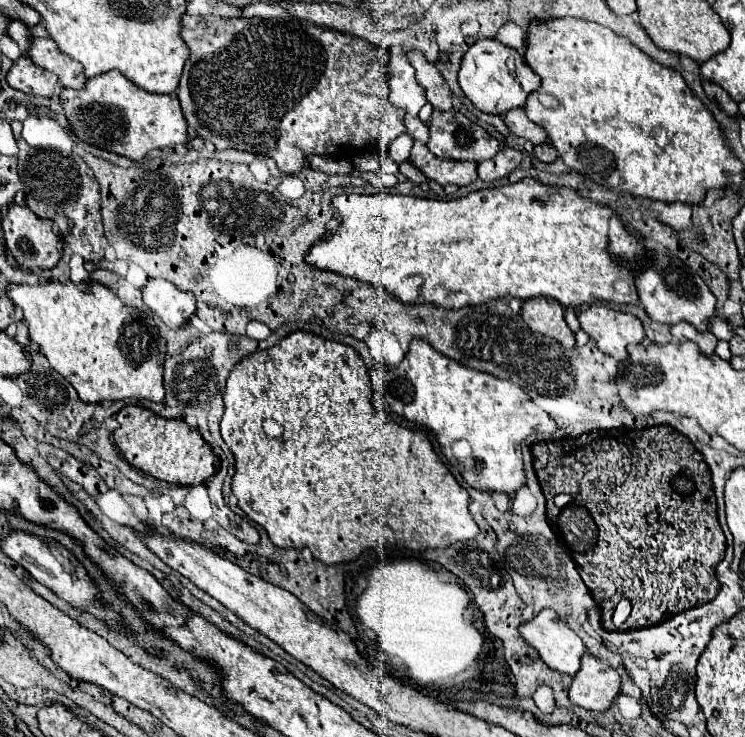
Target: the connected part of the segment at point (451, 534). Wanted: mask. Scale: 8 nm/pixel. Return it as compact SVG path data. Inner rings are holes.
M294 332L286 336L280 344L260 350L244 358L236 364L232 374L228 376L228 386L224 392L224 416L220 420L220 434L236 460L236 474L232 478L232 494L238 498L238 508L260 524L270 540L280 548L310 548L314 558L322 564L340 564L356 560L368 548L408 548L408 550L426 550L426 548L448 548L454 542L472 540L478 536L478 526L468 512L468 492L456 482L456 478L448 472L448 468L440 462L428 436L420 430L400 428L392 418L388 418L382 410L372 406L372 386L360 356L344 344L324 340L320 336L308 332ZM264 420L274 420L282 426L282 434L278 438L270 438L264 432Z

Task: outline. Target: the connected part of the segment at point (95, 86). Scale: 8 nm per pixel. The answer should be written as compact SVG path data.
M118 70L88 78L80 90L64 88L60 104L74 136L130 160L142 160L154 148L174 148L188 140L178 96L144 92Z

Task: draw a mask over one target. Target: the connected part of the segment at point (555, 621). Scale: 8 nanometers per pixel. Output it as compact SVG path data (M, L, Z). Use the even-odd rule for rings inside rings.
M544 608L532 620L520 624L518 632L552 670L574 676L580 668L586 646L552 608Z

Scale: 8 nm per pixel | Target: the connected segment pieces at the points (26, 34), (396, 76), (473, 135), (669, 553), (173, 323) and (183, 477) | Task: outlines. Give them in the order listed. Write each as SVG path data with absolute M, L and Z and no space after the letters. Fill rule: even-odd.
M12 20L12 22L8 24L8 28L6 28L6 36L10 36L10 38L22 48L22 52L26 52L26 50L28 50L28 44L32 42L32 34L30 34L30 30L28 30L24 24L20 24L18 20Z
M405 54L390 57L387 76L392 106L402 108L410 116L418 116L420 108L426 104L426 98L424 90L416 82L414 68Z
M434 110L432 118L430 118L430 142L428 148L432 154L436 154L438 158L448 158L448 160L472 160L472 162L482 162L488 160L492 156L496 156L496 152L500 150L500 142L496 138L492 138L482 126L470 122L462 112L458 110L448 110L448 112L440 112Z
M672 426L596 432L576 440L538 442L532 446L532 454L534 470L546 500L554 502L556 494L570 494L574 496L572 502L588 508L588 516L592 516L592 524L596 524L596 548L586 556L574 556L574 562L592 598L602 610L604 630L610 630L612 610L620 598L632 602L632 614L624 622L624 630L634 630L654 626L692 606L706 604L718 594L716 566L724 558L726 538L716 518L716 496L710 468L684 434L676 432ZM678 476L692 480L698 492L676 492L672 482Z
M152 278L142 288L144 304L168 326L180 328L196 312L196 300L190 292L178 290L164 278Z
M124 406L118 416L118 428L114 430L114 442L118 450L124 454L128 464L138 468L140 472L178 486L196 486L204 484L210 476L220 468L220 458L212 452L212 448L204 442L198 430L186 426L184 420L178 418L162 418L144 406Z

